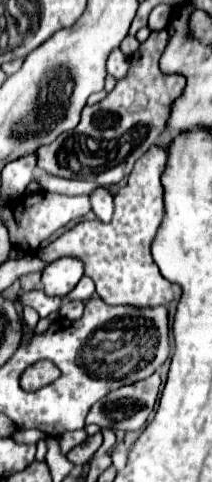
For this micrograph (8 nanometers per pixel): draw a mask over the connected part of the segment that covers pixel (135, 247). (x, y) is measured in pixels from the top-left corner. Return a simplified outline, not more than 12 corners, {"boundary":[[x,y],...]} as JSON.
{"boundary":[[151,147],[109,223],[81,221],[35,255],[79,257],[109,305],[181,297],[151,257],[167,153]]}

